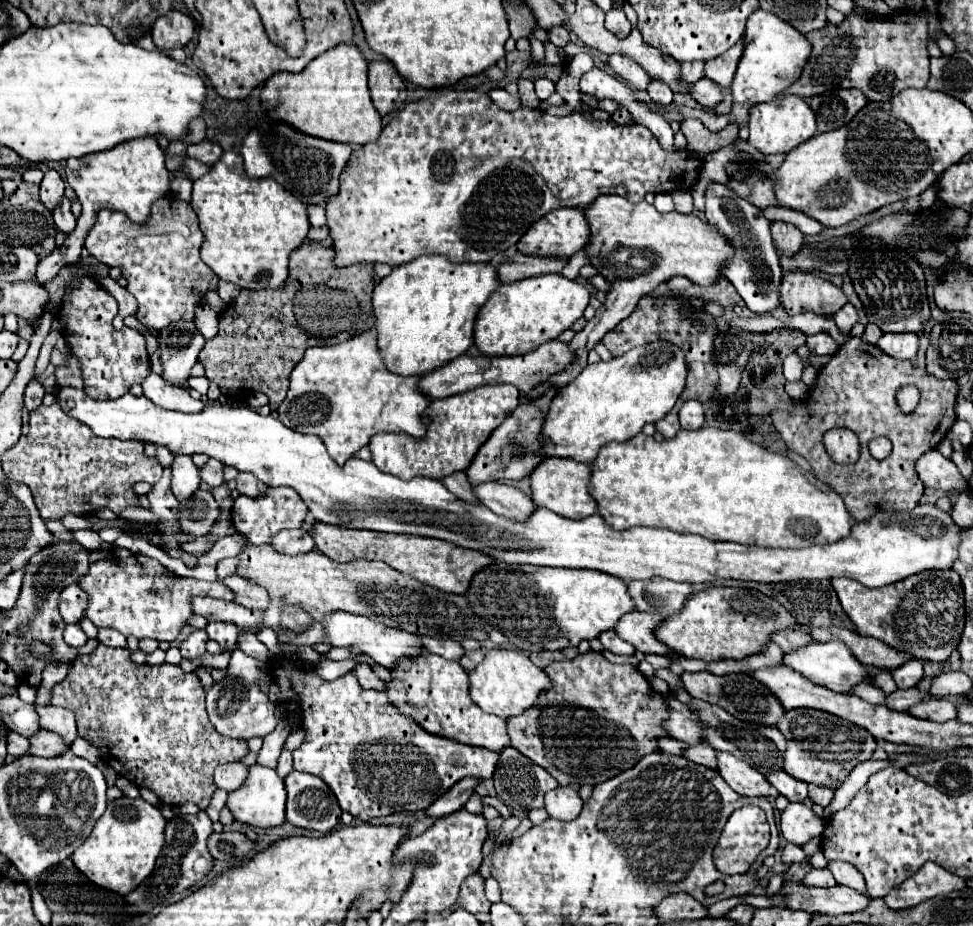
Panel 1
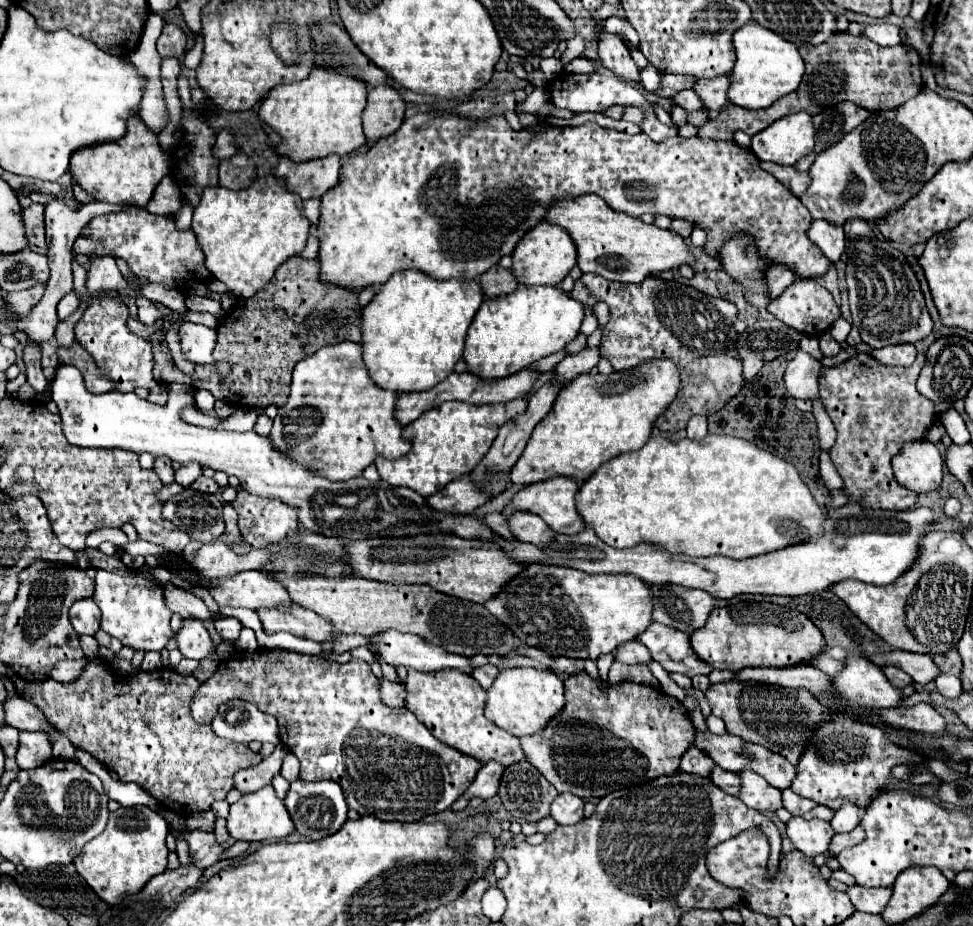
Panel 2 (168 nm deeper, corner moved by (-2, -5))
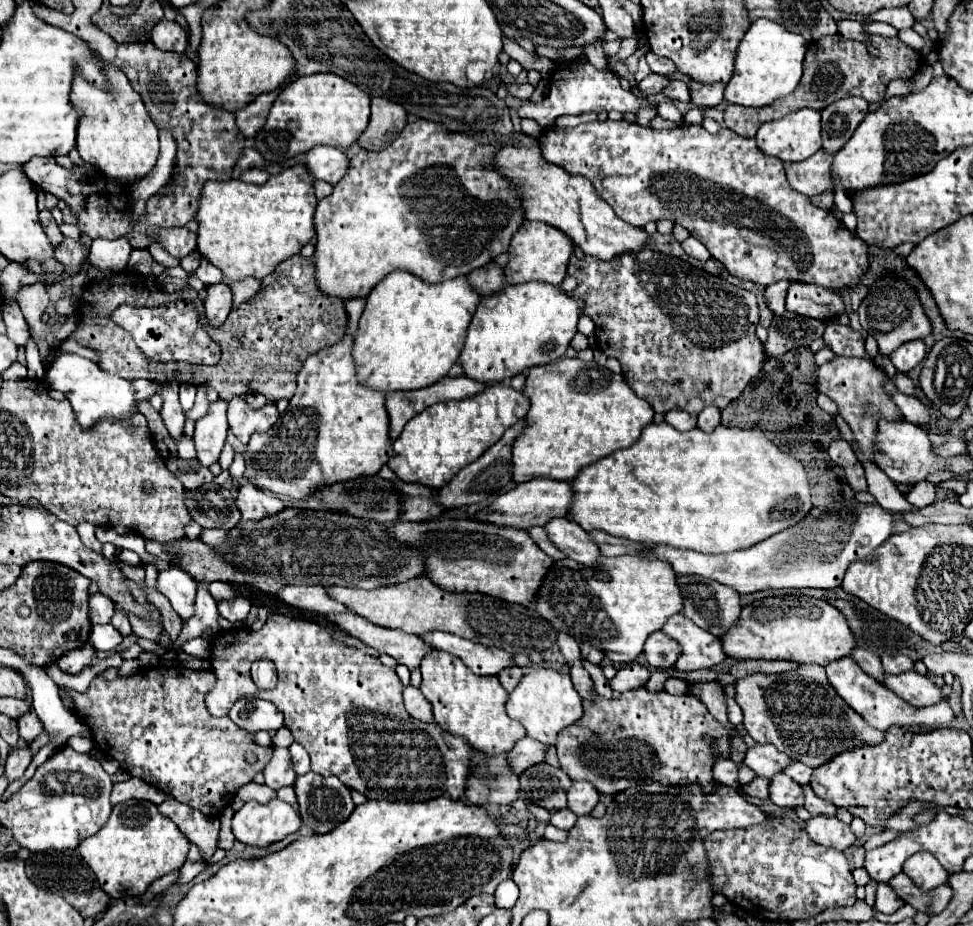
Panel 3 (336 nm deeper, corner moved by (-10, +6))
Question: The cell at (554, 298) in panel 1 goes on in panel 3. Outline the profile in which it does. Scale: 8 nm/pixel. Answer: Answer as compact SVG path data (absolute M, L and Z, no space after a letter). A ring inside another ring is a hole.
M547 283L511 285L491 297L483 297L461 349L459 365L463 367L463 375L489 385L561 359L577 333L579 315L577 301Z

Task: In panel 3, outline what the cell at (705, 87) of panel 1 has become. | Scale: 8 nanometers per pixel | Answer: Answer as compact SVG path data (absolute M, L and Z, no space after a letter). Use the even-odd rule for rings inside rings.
M669 81L665 87L663 87L663 95L673 99L673 101L689 101L691 95L689 95L689 87L681 81Z

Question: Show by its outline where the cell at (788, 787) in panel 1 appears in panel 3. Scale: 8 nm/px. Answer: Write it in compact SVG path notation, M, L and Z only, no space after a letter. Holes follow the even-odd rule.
M803 787L803 789L805 789L805 809L811 815L827 815L827 817L835 815L835 811L837 811L835 805L831 805L829 801L823 801L821 797L817 797L811 787Z

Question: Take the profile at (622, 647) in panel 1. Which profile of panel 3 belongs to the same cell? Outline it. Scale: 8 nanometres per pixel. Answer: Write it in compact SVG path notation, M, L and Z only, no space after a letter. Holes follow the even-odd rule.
M663 631L653 633L647 641L645 641L645 649L643 649L647 663L655 669L669 669L677 663L679 655L681 655L681 647L679 643L675 643L671 637L667 637Z

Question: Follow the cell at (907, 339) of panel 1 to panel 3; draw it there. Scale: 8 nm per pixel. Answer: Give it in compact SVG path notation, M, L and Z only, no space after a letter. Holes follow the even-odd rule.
M909 341L907 345L901 345L891 355L891 363L895 365L895 369L899 373L909 373L925 359L925 353L927 353L927 349L925 349L923 341Z

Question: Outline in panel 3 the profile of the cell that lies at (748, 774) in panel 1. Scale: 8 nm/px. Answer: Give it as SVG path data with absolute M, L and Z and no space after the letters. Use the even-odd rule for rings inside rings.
M777 773L771 779L771 801L783 809L797 809L803 807L805 793L799 783L791 781L791 777L787 777L785 773Z

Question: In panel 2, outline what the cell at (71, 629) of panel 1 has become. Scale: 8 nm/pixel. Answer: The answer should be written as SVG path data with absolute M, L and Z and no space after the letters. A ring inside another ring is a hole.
M81 636L79 642L81 642L81 648L83 648L83 652L85 652L87 658L97 656L97 646L99 646L99 644L97 644L97 640L95 640L93 636Z

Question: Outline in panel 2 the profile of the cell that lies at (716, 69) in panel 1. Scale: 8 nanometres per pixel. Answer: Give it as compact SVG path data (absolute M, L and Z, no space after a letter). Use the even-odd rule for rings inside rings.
M721 74L715 76L711 80L697 80L695 84L695 92L699 92L699 96L703 96L703 104L707 110L719 110L723 108L729 100L727 100L727 90L731 86L729 74Z

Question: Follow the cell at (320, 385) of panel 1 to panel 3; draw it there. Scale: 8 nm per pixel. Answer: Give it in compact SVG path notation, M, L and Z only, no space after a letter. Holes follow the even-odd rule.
M345 335L343 341L307 357L287 411L265 433L253 433L245 445L243 477L247 483L277 495L305 499L325 485L377 475L393 457L385 393L359 385L351 347L353 337Z

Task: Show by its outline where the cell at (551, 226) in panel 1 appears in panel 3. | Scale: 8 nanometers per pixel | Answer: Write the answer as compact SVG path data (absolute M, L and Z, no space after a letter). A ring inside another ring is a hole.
M523 221L519 231L511 239L507 253L509 253L509 263L503 267L507 285L519 285L519 283L529 283L529 281L561 285L561 281L567 275L567 263L573 253L573 243L563 231L559 231L551 225L545 225L541 221L539 223Z

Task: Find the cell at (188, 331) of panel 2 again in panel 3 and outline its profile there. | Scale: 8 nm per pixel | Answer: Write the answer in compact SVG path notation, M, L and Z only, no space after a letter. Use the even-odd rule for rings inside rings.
M217 283L207 287L207 301L205 301L205 315L211 325L219 327L227 319L229 311L233 309L233 291L227 283Z

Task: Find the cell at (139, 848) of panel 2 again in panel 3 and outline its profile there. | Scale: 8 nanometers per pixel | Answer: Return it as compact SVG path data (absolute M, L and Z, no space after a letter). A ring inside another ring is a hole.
M129 799L125 803L113 805L107 823L89 839L79 845L79 853L85 863L93 869L101 889L111 899L139 897L147 887L177 869L183 867L189 853L189 841L173 821L165 821L157 811L157 805L149 801Z

